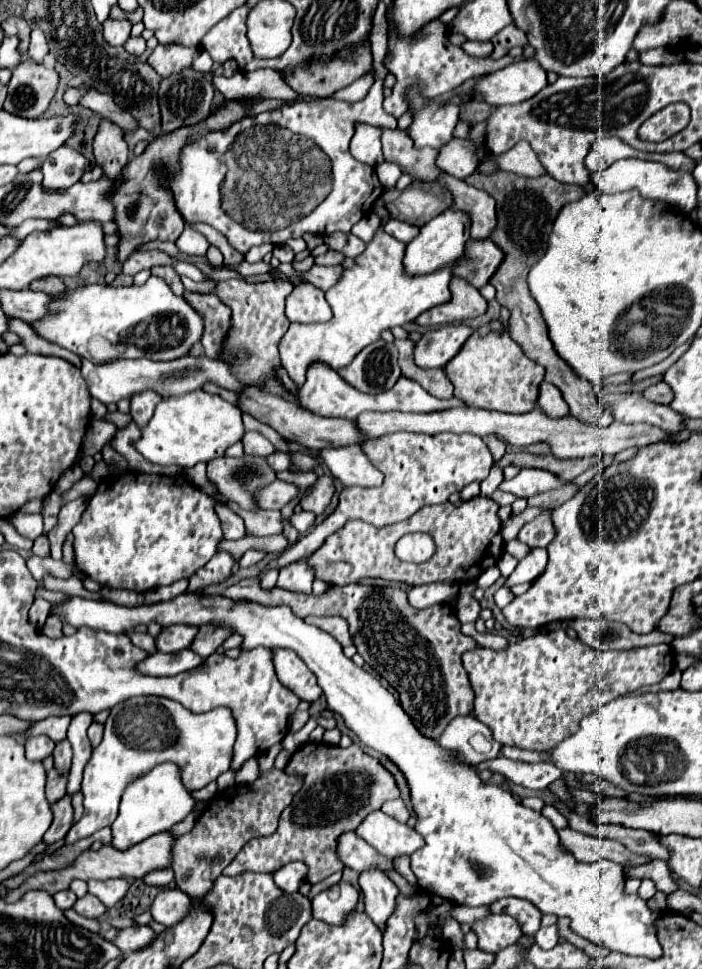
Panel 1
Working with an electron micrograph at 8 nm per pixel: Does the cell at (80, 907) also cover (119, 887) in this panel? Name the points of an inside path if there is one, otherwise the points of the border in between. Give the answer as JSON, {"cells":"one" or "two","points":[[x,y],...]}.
{"cells":"two","points":[[88,892],[91,895],[98,897],[110,910]]}

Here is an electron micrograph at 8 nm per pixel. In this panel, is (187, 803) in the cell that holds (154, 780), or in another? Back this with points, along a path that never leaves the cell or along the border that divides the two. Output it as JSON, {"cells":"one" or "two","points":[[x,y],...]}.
{"cells":"one","points":[[171,790]]}

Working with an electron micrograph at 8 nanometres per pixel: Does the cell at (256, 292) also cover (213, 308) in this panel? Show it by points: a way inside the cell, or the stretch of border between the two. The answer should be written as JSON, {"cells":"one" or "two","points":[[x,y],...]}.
{"cells":"two","points":[[214,294],[219,299],[222,299],[232,311],[231,331],[229,331],[229,336],[223,345],[221,357]]}

